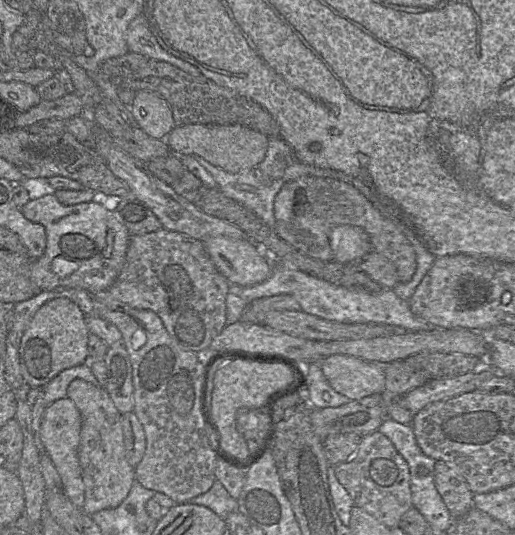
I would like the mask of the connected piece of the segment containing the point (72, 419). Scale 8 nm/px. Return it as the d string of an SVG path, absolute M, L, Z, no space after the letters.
M66 397L57 400L45 408L41 419L40 440L61 478L62 491L74 506L82 510L84 483L78 456L80 433L81 414L70 399Z

